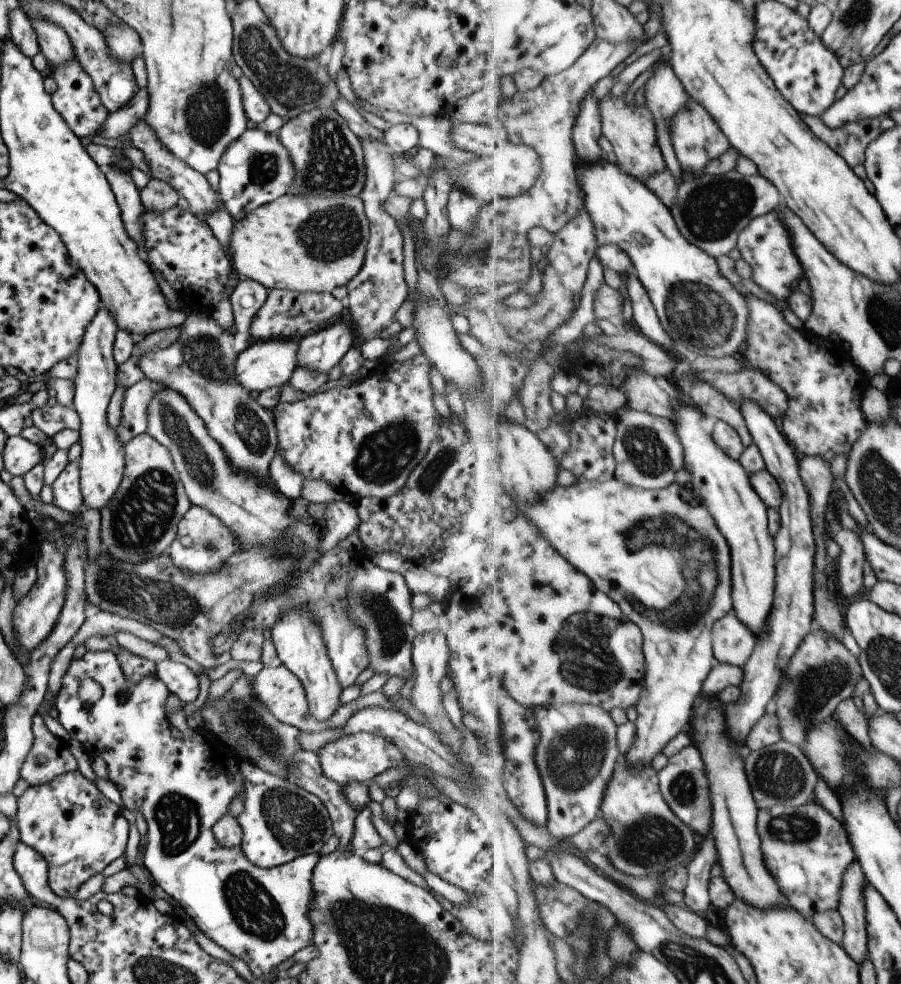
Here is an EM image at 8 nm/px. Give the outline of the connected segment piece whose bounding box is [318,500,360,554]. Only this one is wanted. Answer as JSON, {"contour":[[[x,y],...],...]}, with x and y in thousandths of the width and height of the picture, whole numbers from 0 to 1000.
{"contour":[[[365,510],[361,520],[362,542],[353,553],[354,561],[360,562],[374,557],[374,551],[396,541],[400,532],[395,512],[391,510]]]}

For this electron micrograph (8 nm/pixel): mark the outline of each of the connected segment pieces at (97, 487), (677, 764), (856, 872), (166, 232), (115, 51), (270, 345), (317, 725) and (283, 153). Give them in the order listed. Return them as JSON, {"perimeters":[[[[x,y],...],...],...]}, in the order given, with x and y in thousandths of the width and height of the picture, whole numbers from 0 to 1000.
{"perimeters":[[[[112,311],[92,336],[91,347],[87,352],[87,361],[84,362],[87,377],[84,378],[84,383],[80,386],[82,388],[82,401],[80,404],[81,416],[87,421],[89,427],[87,445],[91,456],[89,457],[89,464],[87,465],[87,475],[91,510],[94,515],[108,517],[109,519],[115,515],[118,510],[129,501],[138,479],[137,452],[131,449],[127,441],[127,436],[120,432],[118,426],[118,417],[123,401],[129,394],[127,391],[129,387],[129,370],[124,363],[124,350],[130,334],[129,327],[120,315],[114,314]]],[[[771,756],[759,760],[754,766],[743,770],[738,780],[730,785],[733,804],[738,807],[738,813],[743,813],[743,819],[764,837],[777,851],[787,849],[790,843],[789,807],[788,797],[785,792],[784,776],[780,767]]],[[[950,873],[946,880],[938,885],[931,924],[939,941],[939,950],[935,958],[936,963],[953,980],[964,974],[960,913],[963,898],[963,892],[956,875]]],[[[195,208],[180,214],[159,212],[154,218],[154,227],[158,232],[162,269],[168,275],[178,277],[181,285],[198,299],[199,308],[206,314],[211,317],[219,317],[219,319],[234,320],[240,309],[249,302],[254,301],[255,296],[265,285],[256,280],[257,272],[252,264],[252,258],[244,246],[236,240],[230,227],[220,223],[209,213],[200,213]]],[[[137,22],[132,25],[120,25],[112,35],[127,60],[134,60],[144,65],[156,53],[155,37]]],[[[299,345],[280,348],[267,357],[260,370],[260,381],[269,393],[275,394],[282,400],[301,393],[312,393],[322,385],[329,373],[329,358],[332,346]]],[[[304,674],[293,676],[286,685],[280,686],[280,700],[284,710],[295,717],[295,721],[310,733],[331,740],[334,744],[354,744],[367,740],[368,735],[351,733],[342,725],[339,702],[334,692],[316,677]]],[[[284,128],[280,131],[273,130],[265,140],[252,147],[240,172],[242,203],[255,217],[257,226],[271,223],[276,214],[315,198],[327,179],[321,155],[313,148],[307,134],[295,135]]]]}

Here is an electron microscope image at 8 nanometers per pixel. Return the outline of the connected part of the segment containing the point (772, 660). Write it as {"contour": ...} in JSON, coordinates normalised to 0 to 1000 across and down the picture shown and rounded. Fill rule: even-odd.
{"contour":[[[826,408],[820,412],[829,433],[836,442],[838,451],[844,453],[850,476],[861,484],[866,495],[870,498],[870,511],[865,519],[868,524],[868,535],[862,545],[862,610],[858,624],[853,628],[851,642],[842,646],[840,659],[829,673],[826,682],[826,692],[822,711],[815,716],[805,716],[799,713],[799,721],[806,726],[810,749],[824,758],[824,765],[828,769],[832,760],[828,757],[831,745],[851,724],[853,711],[860,709],[866,701],[869,679],[876,677],[878,667],[887,661],[893,646],[900,642],[900,634],[906,622],[905,608],[902,608],[902,581],[906,581],[906,565],[908,553],[906,550],[905,533],[901,522],[901,504],[890,487],[888,468],[885,465],[882,454],[875,448],[875,444],[867,439],[860,427],[839,408]]]}

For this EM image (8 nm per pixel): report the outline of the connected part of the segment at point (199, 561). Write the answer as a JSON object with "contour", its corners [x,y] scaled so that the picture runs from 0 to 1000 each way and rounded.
{"contour":[[[211,513],[195,533],[195,544],[189,553],[185,565],[194,576],[200,577],[200,580],[223,583],[238,582],[244,578],[244,573],[261,560],[263,560],[262,554],[250,534],[231,518]]]}

